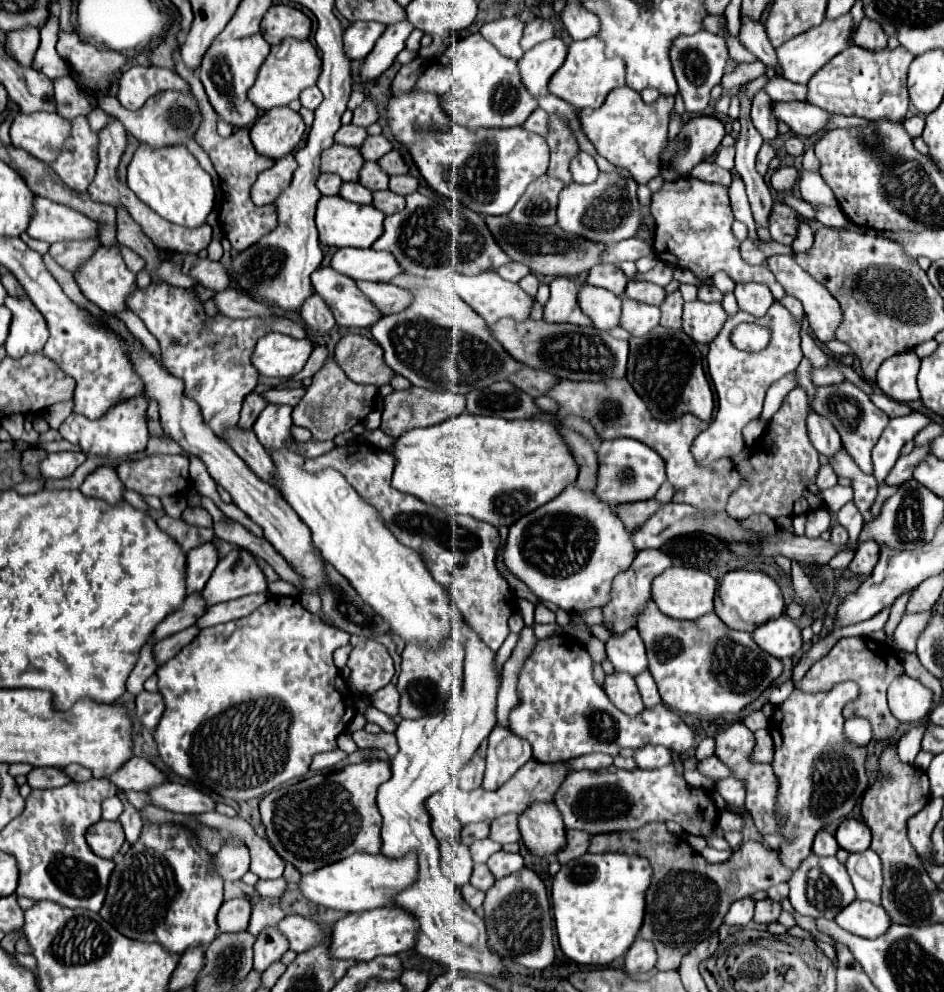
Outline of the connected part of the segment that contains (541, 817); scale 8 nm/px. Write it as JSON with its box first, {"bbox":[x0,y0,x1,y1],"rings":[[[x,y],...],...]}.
{"bbox":[520,803,566,857],"rings":[[[532,803],[520,817],[520,833],[532,855],[548,857],[564,849],[566,829],[554,803]]]}

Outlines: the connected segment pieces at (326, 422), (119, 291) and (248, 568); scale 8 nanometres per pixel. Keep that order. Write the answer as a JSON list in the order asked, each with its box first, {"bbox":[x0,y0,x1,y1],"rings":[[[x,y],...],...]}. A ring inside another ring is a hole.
[{"bbox":[292,359,378,441],"rings":[[[330,359],[316,375],[312,385],[308,387],[302,401],[292,411],[294,425],[306,427],[312,433],[314,441],[332,441],[338,433],[350,431],[358,421],[364,421],[366,415],[374,409],[374,401],[378,395],[376,385],[358,385],[346,377],[340,365]],[[360,411],[360,419],[358,419]]]},{"bbox":[74,245,136,315],"rings":[[[100,245],[100,249],[96,249],[96,253],[84,265],[80,265],[80,271],[74,273],[74,279],[86,299],[90,299],[100,309],[104,309],[106,313],[112,313],[112,315],[126,309],[126,297],[136,287],[136,275],[132,271],[128,271],[128,267],[124,265],[118,245],[112,245],[112,247]]]},{"bbox":[202,547,266,605],"rings":[[[234,547],[224,559],[218,561],[202,595],[208,605],[216,605],[262,591],[266,591],[266,577],[256,557],[248,549]]]}]

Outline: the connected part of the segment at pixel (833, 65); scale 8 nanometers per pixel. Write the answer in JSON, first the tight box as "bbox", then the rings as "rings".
{"bbox":[808,45,914,122],"rings":[[[852,45],[852,49],[838,53],[820,71],[812,75],[812,79],[808,81],[808,101],[838,115],[856,115],[870,121],[888,119],[892,122],[901,122],[910,105],[908,91],[906,91],[906,71],[912,59],[914,55],[908,53],[908,49],[904,49],[902,45],[896,49],[886,47],[882,51],[868,51],[868,49],[860,49],[858,45]]]}

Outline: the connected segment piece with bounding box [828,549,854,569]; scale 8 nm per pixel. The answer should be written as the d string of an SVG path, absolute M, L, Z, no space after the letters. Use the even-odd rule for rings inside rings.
M848 549L848 551L844 551L844 553L838 553L828 565L830 565L832 569L846 569L846 567L848 567L848 561L852 561L852 557L854 557L854 553Z

